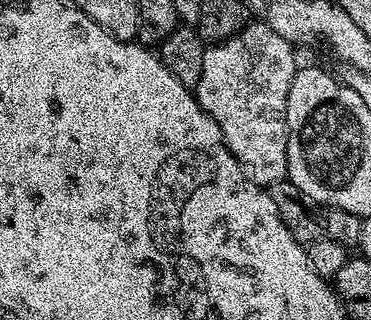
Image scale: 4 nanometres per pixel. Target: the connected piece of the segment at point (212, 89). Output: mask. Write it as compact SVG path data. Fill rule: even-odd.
M257 19L254 22L254 25L253 22L246 24L244 29L238 29L224 41L206 48L203 55L203 75L199 75L195 96L202 111L219 127L225 146L231 151L247 179L262 187L272 187L286 180L289 171L285 116L295 72L294 46L264 21Z

